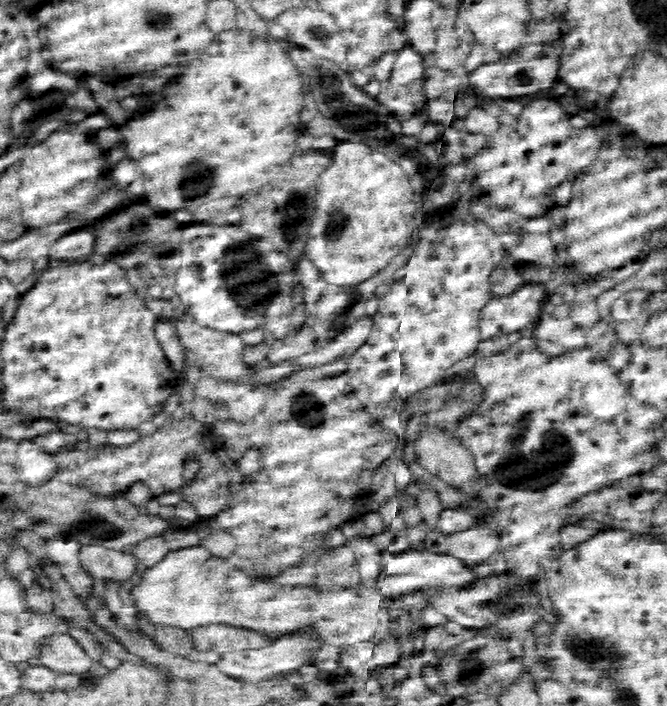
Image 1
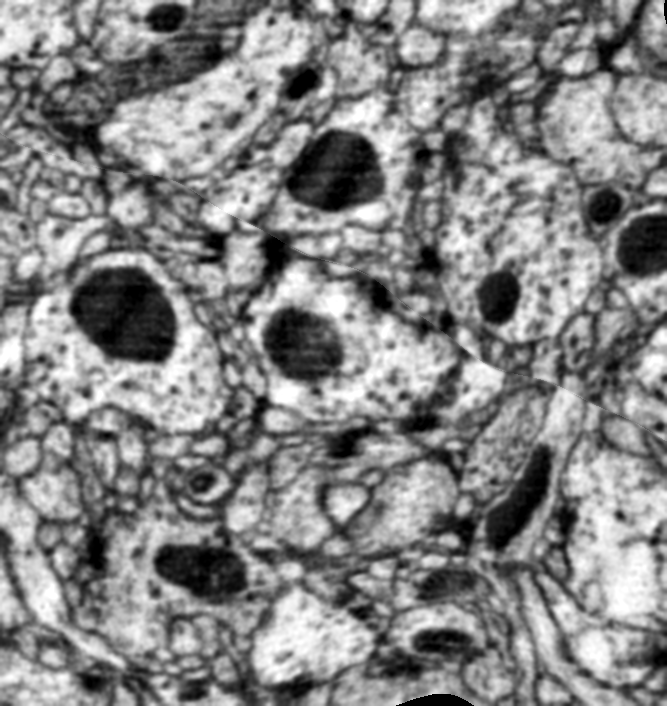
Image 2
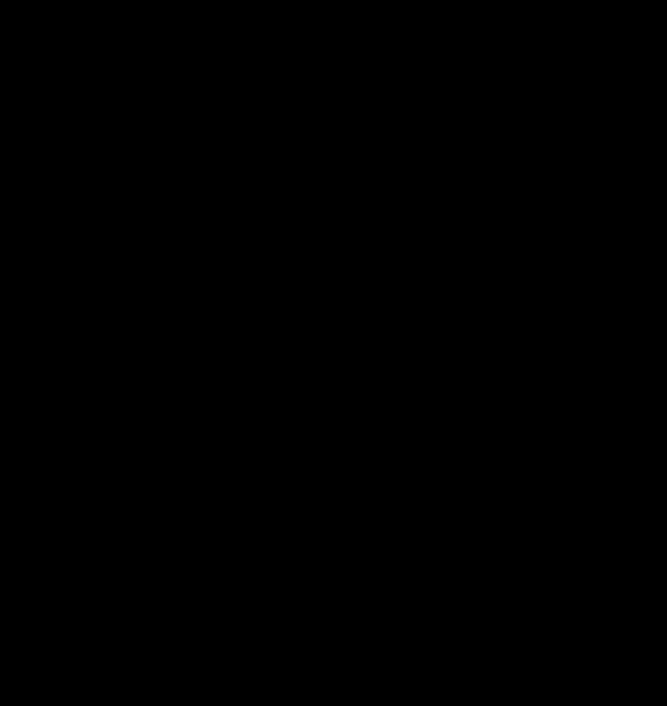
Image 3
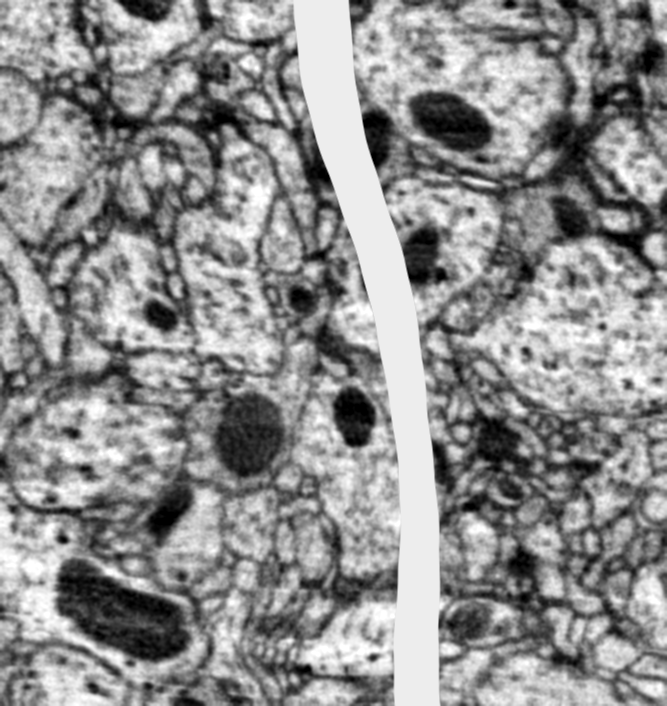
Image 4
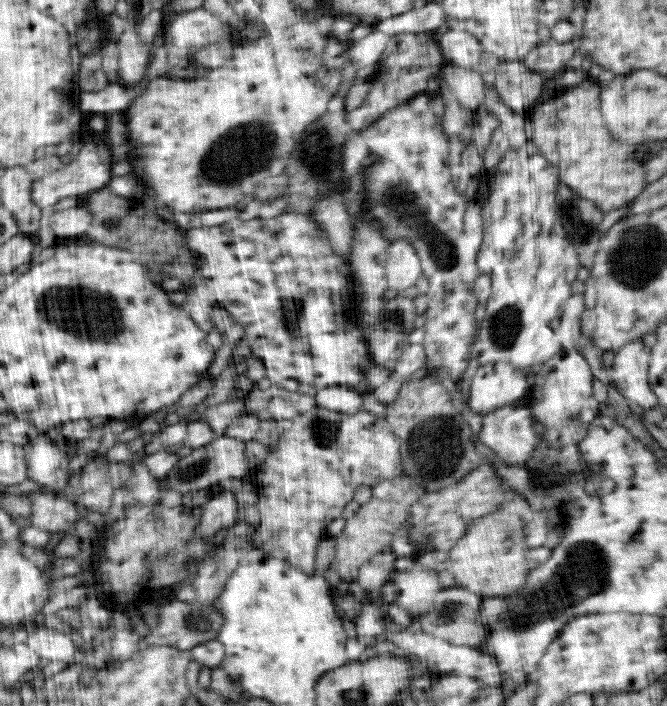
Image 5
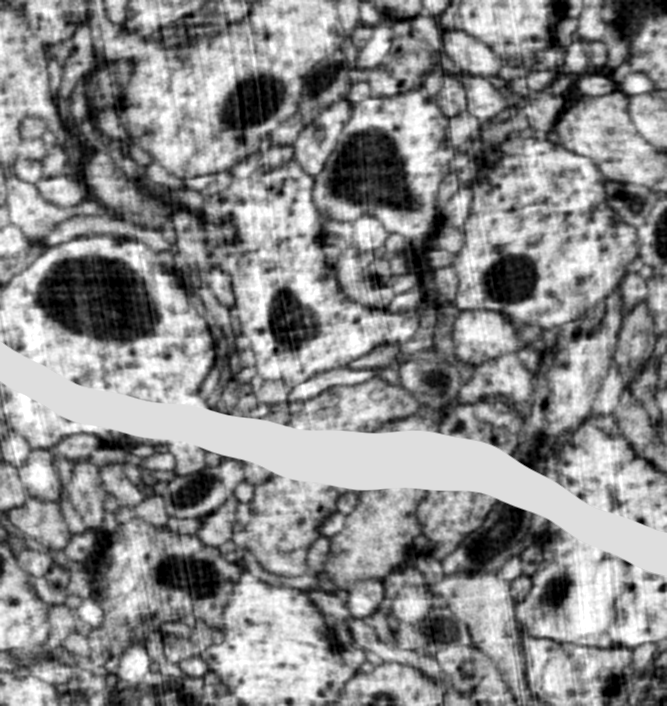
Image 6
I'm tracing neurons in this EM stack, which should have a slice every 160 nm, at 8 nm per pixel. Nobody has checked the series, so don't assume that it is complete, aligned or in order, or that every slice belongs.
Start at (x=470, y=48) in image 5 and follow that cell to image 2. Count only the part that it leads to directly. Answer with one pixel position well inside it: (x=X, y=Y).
(x=419, y=48)

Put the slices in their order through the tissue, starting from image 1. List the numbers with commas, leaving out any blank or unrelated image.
1, 4, 5, 6, 2

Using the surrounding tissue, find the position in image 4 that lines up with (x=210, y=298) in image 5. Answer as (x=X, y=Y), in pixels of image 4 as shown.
(x=476, y=272)

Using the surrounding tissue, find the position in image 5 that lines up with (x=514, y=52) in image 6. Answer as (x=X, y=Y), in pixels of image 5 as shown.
(x=502, y=34)

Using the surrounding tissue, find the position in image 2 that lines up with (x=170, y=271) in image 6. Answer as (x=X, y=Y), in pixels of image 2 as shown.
(x=177, y=279)

